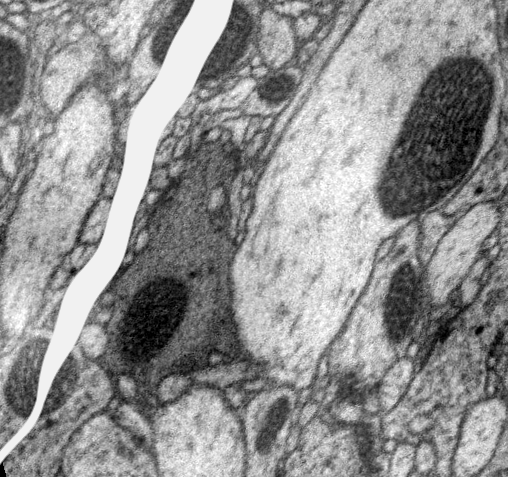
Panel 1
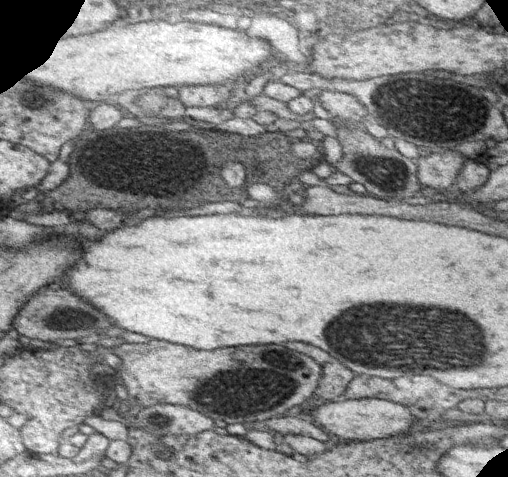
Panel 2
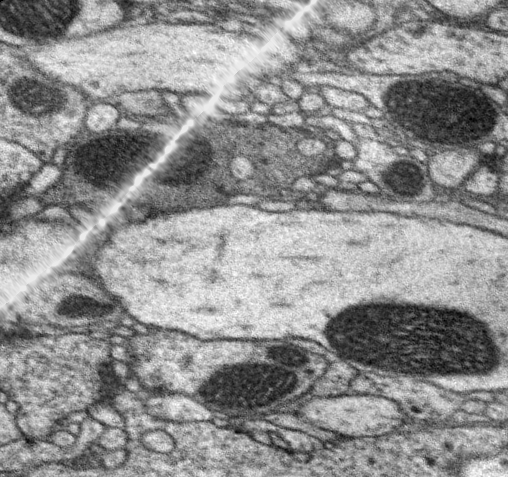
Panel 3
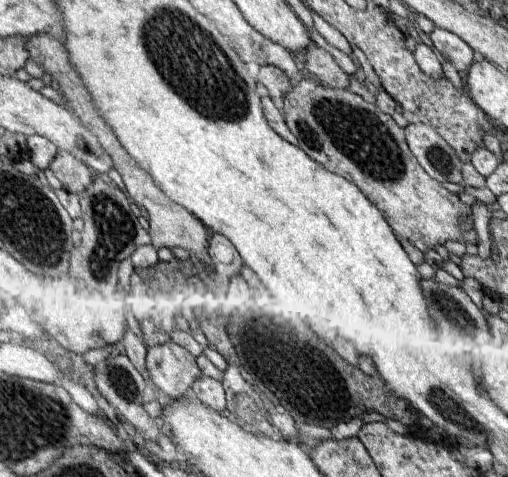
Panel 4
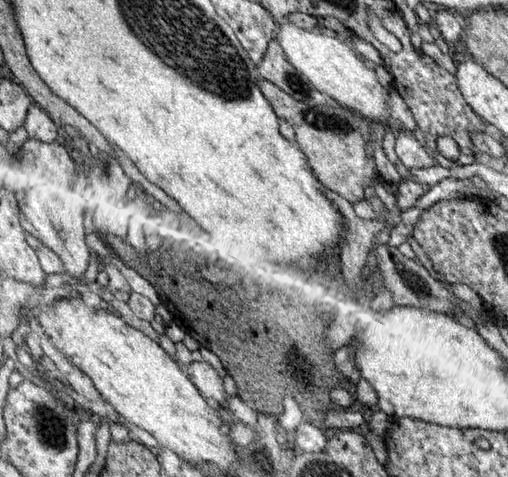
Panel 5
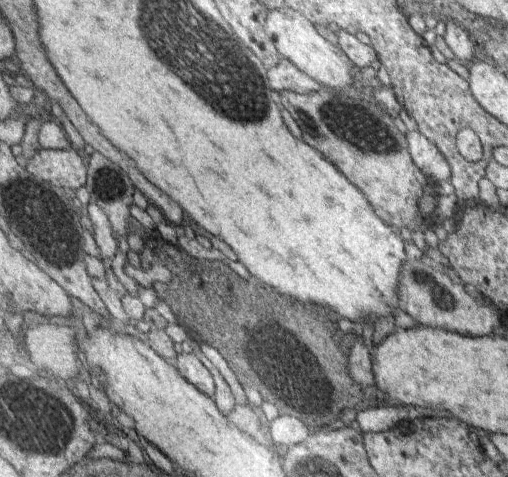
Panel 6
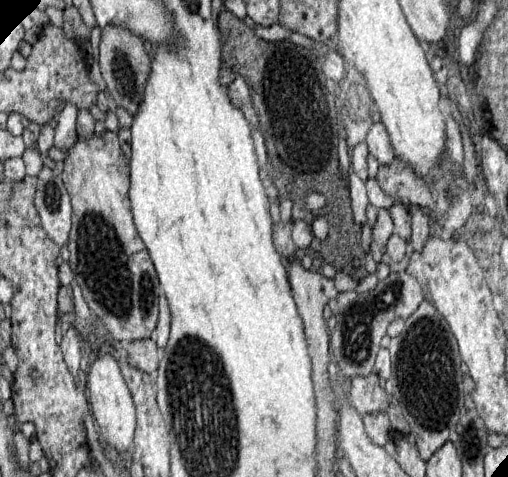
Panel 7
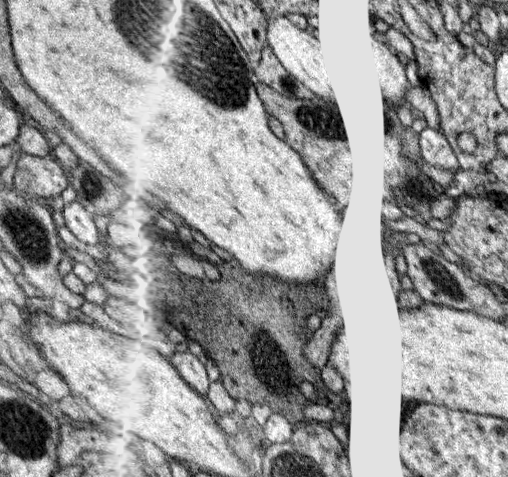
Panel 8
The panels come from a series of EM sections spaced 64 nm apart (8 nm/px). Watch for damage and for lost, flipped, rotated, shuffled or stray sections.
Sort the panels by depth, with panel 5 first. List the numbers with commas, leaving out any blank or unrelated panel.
5, 8, 1, 6, 3, 2, 7, 4

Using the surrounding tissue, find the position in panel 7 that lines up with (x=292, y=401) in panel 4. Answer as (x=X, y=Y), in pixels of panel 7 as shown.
(x=316, y=86)

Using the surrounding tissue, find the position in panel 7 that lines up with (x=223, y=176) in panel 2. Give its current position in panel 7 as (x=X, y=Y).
(x=306, y=192)

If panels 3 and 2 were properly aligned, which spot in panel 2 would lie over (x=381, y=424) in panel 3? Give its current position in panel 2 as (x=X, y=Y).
(x=381, y=426)

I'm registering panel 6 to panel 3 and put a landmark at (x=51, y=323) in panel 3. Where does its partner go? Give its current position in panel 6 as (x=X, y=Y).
(x=474, y=301)

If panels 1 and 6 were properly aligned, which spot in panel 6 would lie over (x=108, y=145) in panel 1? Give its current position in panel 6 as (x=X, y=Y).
(x=130, y=337)

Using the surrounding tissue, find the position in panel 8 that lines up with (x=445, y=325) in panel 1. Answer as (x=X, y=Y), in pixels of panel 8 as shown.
(x=418, y=78)

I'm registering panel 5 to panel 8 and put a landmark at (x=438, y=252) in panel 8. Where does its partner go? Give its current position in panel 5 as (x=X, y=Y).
(x=416, y=256)

